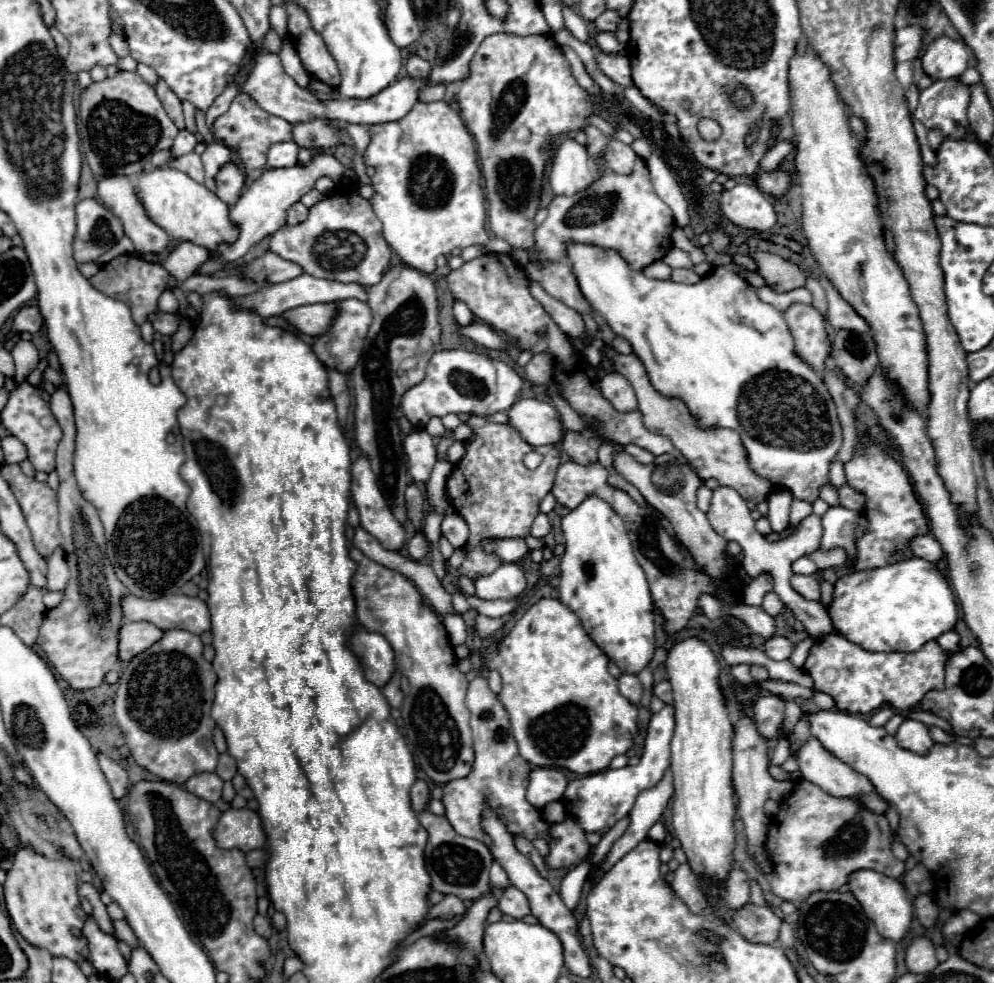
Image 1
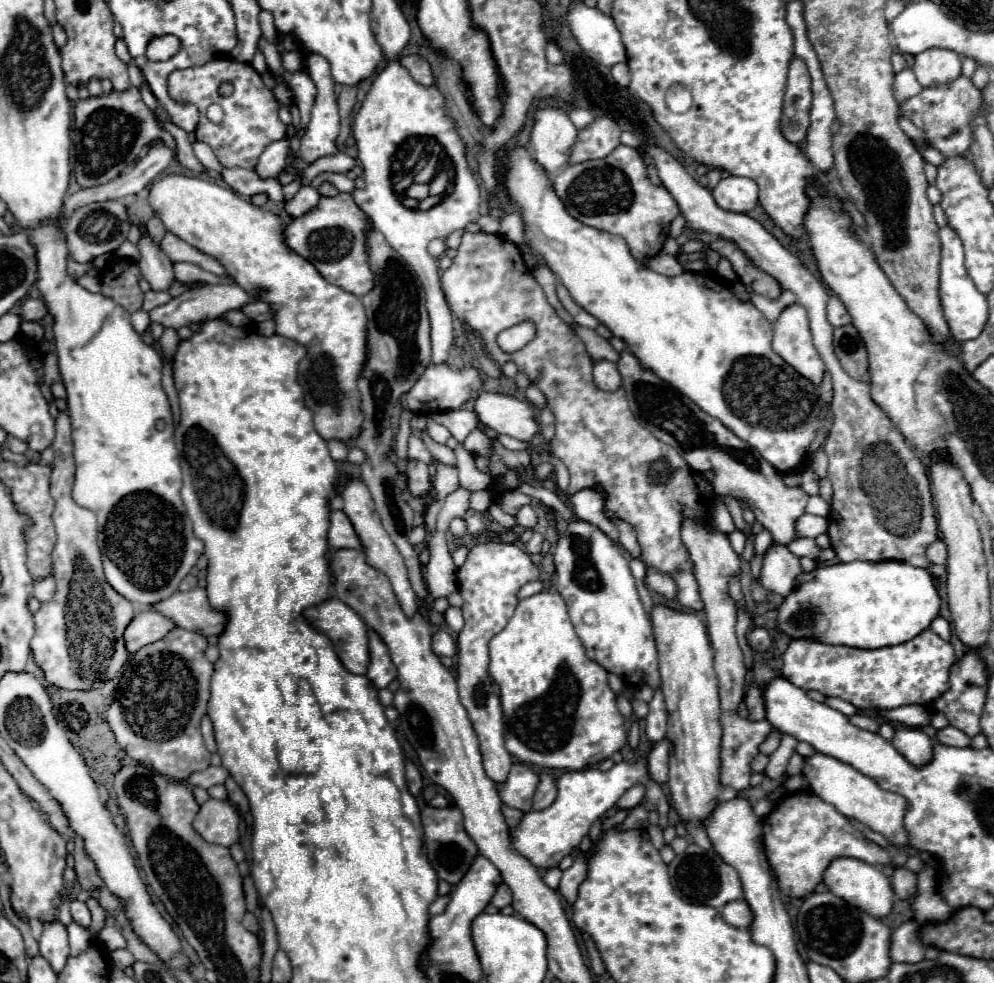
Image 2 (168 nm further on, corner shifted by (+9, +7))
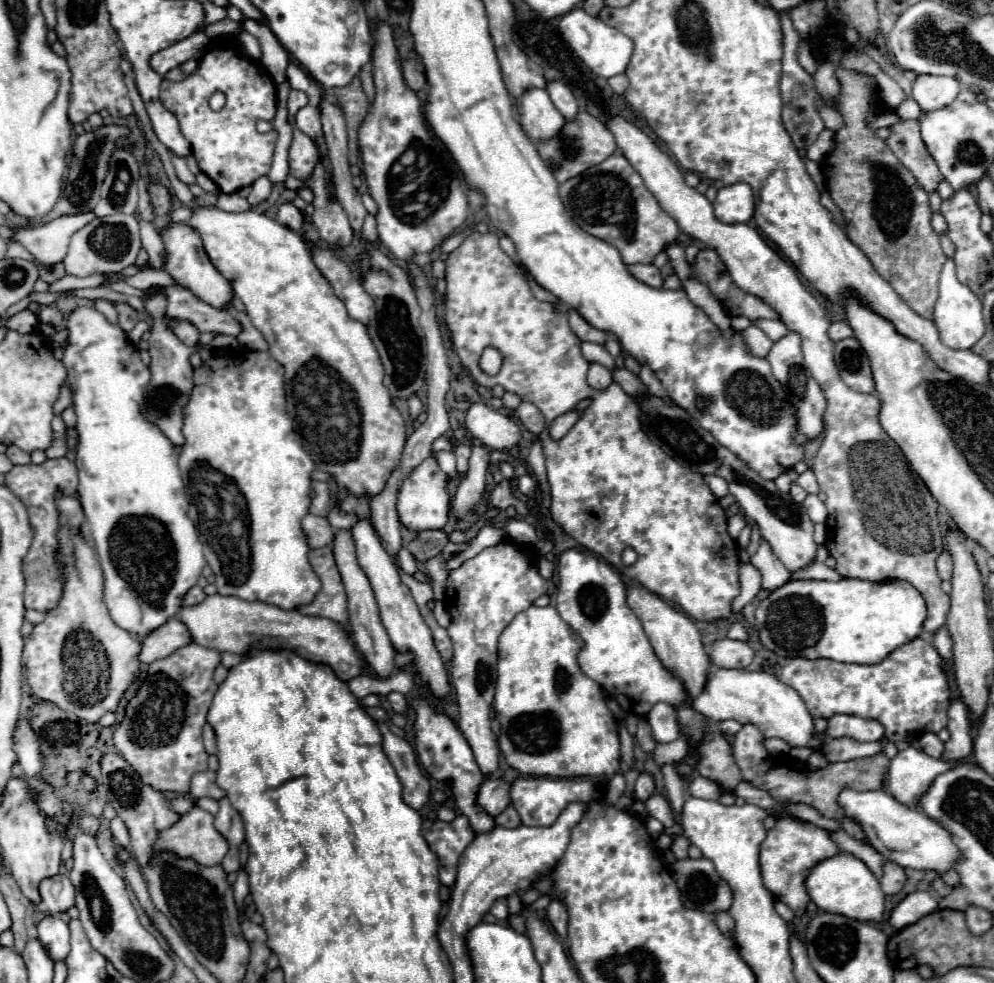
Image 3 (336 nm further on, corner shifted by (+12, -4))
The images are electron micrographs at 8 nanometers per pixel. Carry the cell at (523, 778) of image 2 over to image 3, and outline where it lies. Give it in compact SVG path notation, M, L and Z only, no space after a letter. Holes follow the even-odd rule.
M486 779L478 791L478 803L492 817L500 815L510 805L510 783L504 779Z

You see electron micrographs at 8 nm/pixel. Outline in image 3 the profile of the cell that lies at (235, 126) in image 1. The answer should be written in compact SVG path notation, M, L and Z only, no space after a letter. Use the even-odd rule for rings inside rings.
M230 45L208 47L198 63L198 69L184 81L162 81L162 105L178 117L182 135L190 141L198 167L218 185L222 193L234 193L252 185L258 177L268 175L272 167L278 133L274 129L260 133L256 123L274 121L276 87L268 71L256 65L258 63L238 55ZM214 91L222 91L226 95L226 107L218 113L208 107L208 99Z

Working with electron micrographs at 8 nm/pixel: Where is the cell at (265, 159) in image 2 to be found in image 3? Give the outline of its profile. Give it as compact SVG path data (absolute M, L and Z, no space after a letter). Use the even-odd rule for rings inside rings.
M264 175L264 177L258 177L254 183L252 183L252 191L248 195L248 201L252 205L260 205L272 191L272 181Z

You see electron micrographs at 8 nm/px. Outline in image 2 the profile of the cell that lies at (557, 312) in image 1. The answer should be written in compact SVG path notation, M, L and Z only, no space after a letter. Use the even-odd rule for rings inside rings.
M575 326L573 330L585 342L587 352L591 354L593 360L611 360L611 362L619 360L619 352L615 352L613 346L609 344L609 340L601 338L595 330L589 330L589 328L583 328L583 326Z

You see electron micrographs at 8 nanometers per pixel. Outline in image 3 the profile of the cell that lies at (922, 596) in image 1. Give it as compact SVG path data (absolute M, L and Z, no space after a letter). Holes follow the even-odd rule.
M844 577L840 581L796 581L772 591L756 609L756 629L760 641L770 651L782 657L806 657L806 659L832 659L844 663L880 663L894 649L910 643L922 633L922 625L928 619L926 601L920 591L908 581L864 581Z

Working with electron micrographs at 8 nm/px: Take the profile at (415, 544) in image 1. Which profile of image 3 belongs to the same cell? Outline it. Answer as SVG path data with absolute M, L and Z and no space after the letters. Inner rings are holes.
M420 531L418 537L414 541L410 541L408 551L418 561L428 561L430 557L438 555L446 543L448 543L448 537L444 531Z

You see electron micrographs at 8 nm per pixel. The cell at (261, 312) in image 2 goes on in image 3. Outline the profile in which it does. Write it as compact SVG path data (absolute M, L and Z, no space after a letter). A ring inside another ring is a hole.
M166 287L168 295L168 311L166 315L172 319L190 319L200 331L212 331L222 335L238 335L242 325L226 311L216 309L204 301L200 301L194 293L182 287Z

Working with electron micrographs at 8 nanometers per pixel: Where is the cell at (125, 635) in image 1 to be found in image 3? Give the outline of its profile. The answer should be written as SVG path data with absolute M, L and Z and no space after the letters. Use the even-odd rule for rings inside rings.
M172 617L142 639L142 643L140 643L142 649L140 649L138 659L148 665L154 659L172 655L176 649L180 649L188 643L192 643L192 639L190 639L190 633L186 631L186 625L180 623L180 619Z

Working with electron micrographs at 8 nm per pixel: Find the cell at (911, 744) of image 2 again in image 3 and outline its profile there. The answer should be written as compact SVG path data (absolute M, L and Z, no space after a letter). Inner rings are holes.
M910 745L890 761L888 767L888 791L900 801L910 807L918 805L918 795L930 787L930 783L940 775L942 771L952 769L958 765L960 759L934 759L926 755L922 749Z

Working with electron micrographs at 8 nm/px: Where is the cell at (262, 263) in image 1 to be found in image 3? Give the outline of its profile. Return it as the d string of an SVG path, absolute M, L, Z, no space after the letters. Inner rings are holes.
M138 215L136 219L140 221L140 235L142 235L142 247L148 251L150 255L150 263L154 269L162 269L164 261L166 261L166 249L164 249L164 241L162 237L156 233L156 227L148 221L142 221Z

